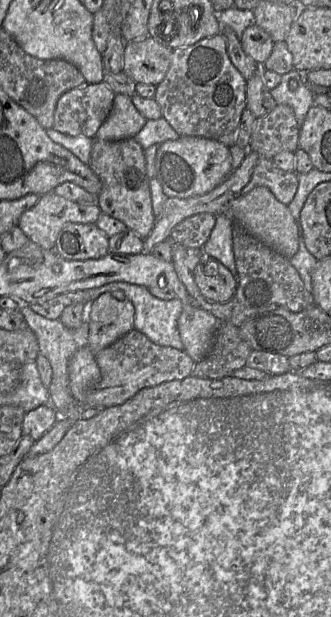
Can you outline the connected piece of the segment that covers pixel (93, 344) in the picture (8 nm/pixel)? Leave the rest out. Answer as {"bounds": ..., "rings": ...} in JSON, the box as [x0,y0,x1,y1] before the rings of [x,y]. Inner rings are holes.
{"bounds":[87,292,135,354],"rings":[[[105,292],[87,305],[87,322],[89,324],[88,347],[94,354],[134,329],[135,308],[130,300],[118,300],[111,293]]]}

